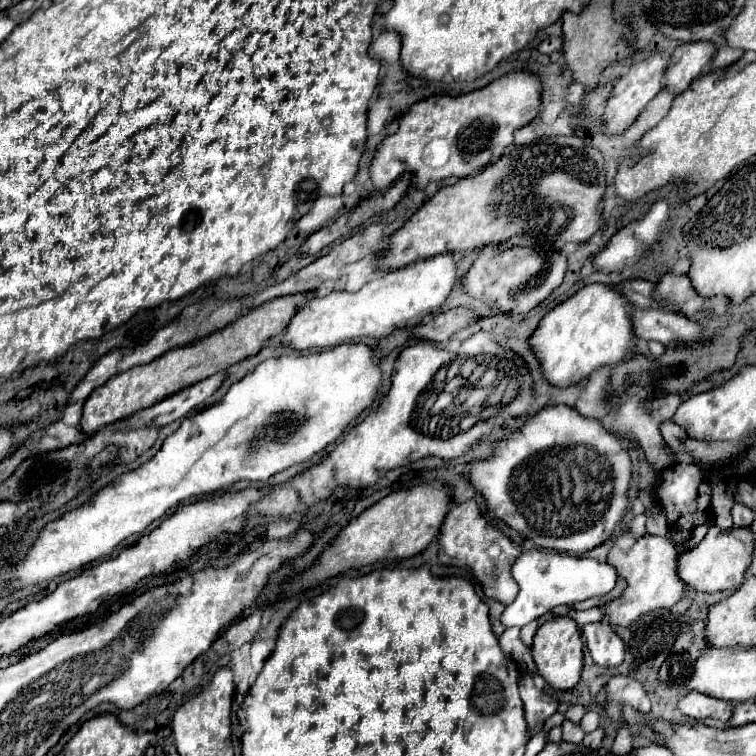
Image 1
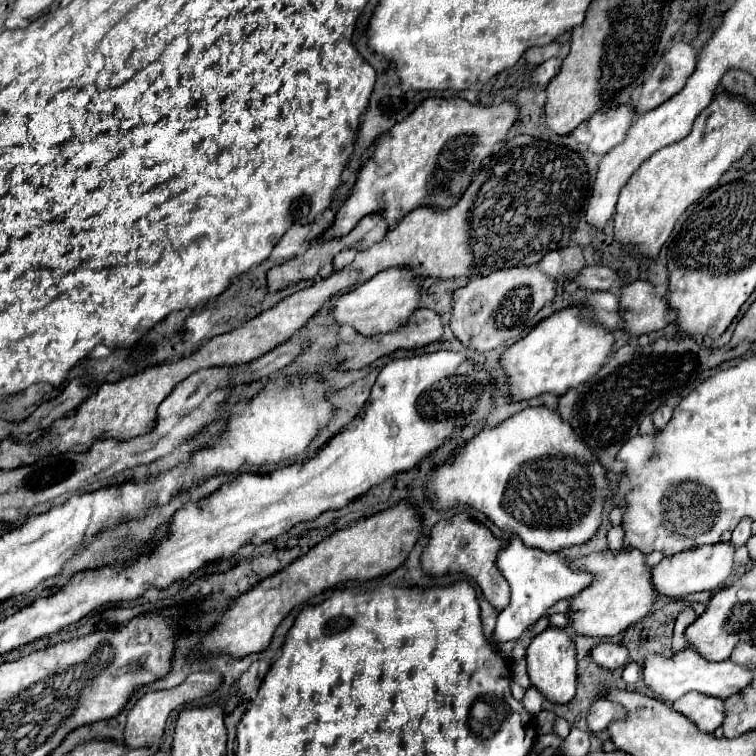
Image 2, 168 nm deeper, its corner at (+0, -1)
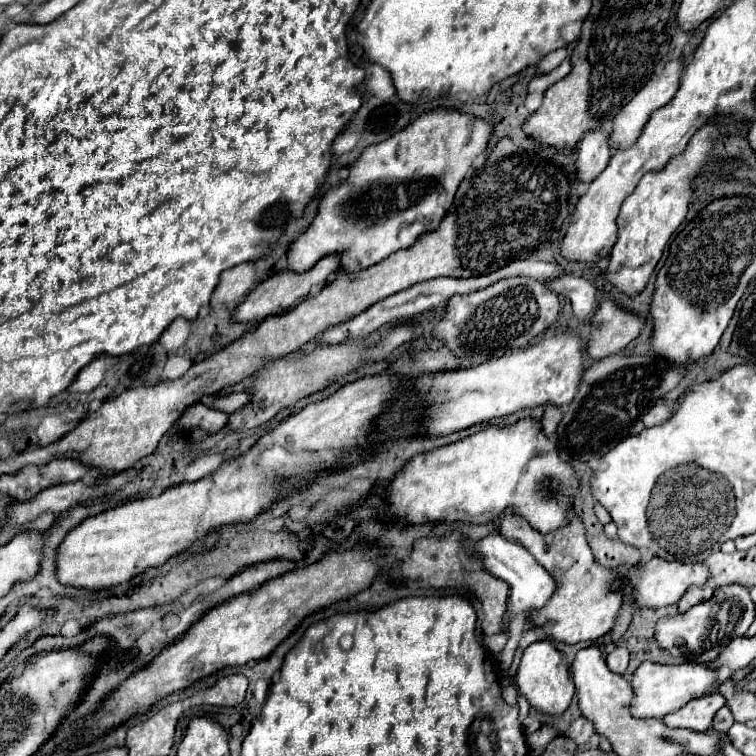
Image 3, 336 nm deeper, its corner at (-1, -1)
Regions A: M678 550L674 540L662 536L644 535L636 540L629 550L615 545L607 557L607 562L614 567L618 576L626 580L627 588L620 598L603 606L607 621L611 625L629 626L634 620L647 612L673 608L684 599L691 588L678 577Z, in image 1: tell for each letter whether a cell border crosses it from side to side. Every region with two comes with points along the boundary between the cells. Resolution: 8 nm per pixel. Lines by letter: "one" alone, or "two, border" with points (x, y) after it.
A: one

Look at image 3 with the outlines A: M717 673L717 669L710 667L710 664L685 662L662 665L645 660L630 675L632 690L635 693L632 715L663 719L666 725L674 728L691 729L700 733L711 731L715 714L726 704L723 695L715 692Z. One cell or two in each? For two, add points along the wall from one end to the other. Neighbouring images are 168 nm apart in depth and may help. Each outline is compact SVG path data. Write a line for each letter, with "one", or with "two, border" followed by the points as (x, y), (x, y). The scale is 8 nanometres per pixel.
A: two, border (714, 692), (689, 700), (684, 705), (670, 712), (663, 719)

